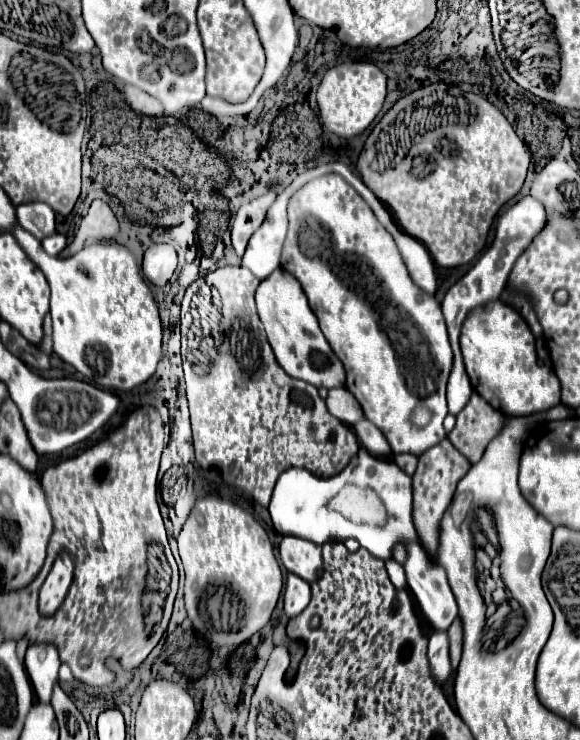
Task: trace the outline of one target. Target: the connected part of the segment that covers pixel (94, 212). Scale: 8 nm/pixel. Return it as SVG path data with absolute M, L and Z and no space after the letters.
M93 200L87 216L81 220L79 230L93 240L111 240L119 232L119 222L103 200Z

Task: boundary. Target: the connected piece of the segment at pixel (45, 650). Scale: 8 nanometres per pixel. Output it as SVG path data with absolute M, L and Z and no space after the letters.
M33 644L25 654L25 668L39 702L51 702L53 686L59 682L59 652L53 644Z

